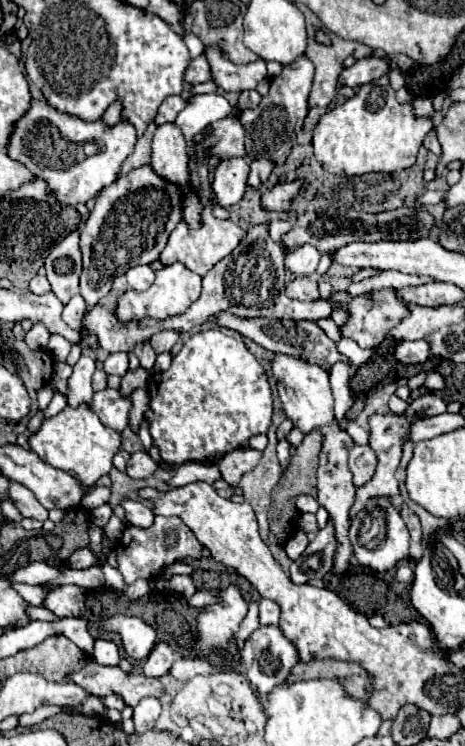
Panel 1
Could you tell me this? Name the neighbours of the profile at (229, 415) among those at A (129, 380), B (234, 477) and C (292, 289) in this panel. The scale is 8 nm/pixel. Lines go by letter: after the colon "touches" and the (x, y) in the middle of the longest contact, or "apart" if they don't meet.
A: touches (147, 380)
B: touches (231, 451)
C: apart

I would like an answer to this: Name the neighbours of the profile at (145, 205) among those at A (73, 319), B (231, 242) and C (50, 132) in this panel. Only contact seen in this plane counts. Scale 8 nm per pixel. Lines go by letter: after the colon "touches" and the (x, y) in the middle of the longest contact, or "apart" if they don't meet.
A: touches (83, 301)
B: touches (168, 237)
C: touches (107, 185)

